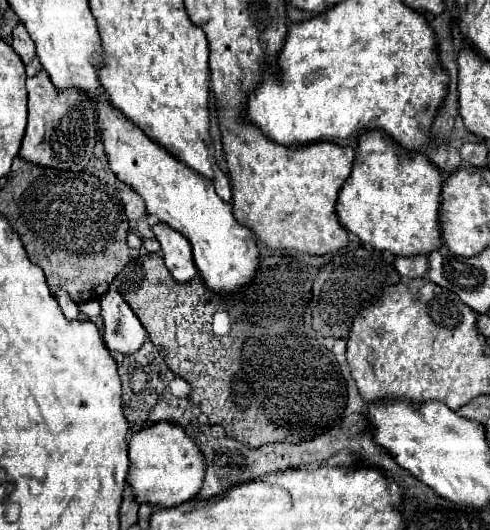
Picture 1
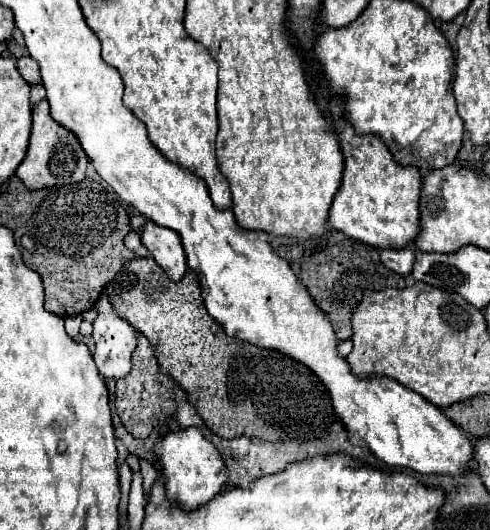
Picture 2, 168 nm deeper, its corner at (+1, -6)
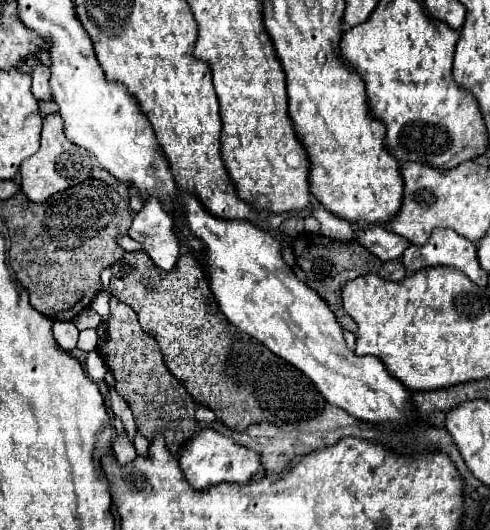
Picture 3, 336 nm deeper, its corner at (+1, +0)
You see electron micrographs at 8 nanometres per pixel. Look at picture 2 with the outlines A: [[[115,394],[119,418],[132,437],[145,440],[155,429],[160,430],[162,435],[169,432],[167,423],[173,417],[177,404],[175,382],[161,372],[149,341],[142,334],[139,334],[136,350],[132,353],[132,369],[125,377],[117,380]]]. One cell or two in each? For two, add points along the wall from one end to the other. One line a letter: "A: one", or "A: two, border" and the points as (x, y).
A: one

